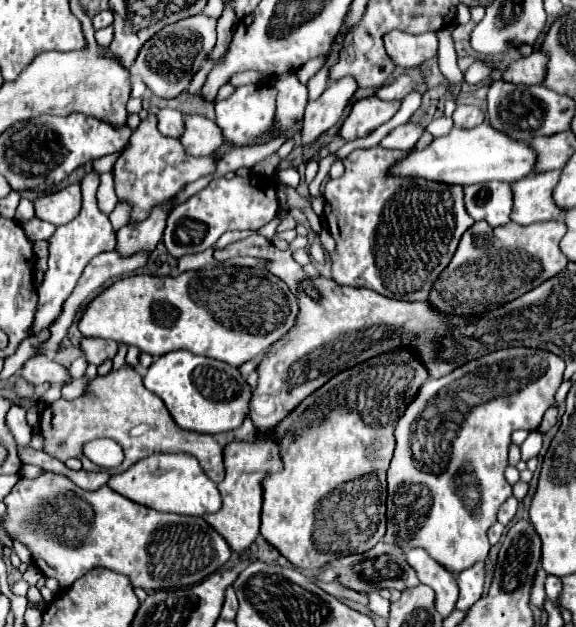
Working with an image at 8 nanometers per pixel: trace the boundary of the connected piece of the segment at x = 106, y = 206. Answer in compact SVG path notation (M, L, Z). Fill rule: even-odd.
M106 172L100 176L100 186L98 186L98 208L104 212L104 214L110 214L116 204L118 204L118 198L114 194L114 180L112 180L112 174Z

